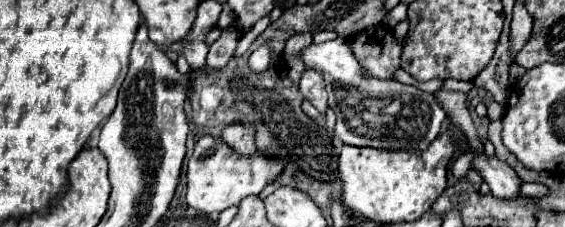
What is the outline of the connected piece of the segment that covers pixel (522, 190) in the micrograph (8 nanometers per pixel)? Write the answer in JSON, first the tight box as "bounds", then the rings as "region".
{"bounds":[519,183,547,197],"region":[[[521,183],[519,187],[519,195],[521,197],[533,197],[533,195],[545,195],[547,189],[539,183]]]}

